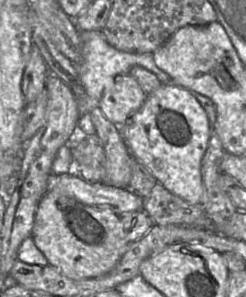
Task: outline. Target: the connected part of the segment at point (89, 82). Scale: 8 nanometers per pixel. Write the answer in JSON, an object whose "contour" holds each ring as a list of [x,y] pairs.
{"contour":[[[101,30],[80,31],[82,41],[82,58],[77,65],[77,75],[84,94],[79,98],[79,117],[99,106],[104,93],[111,87],[114,79],[121,74],[128,74],[132,67],[141,66],[155,74],[162,84],[173,85],[168,74],[159,69],[152,53],[129,53],[117,50],[105,39]]]}

